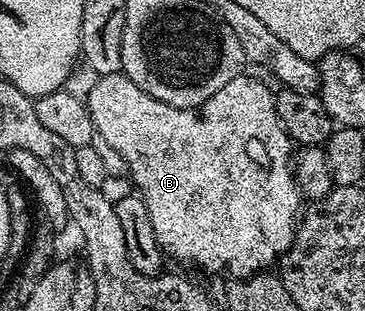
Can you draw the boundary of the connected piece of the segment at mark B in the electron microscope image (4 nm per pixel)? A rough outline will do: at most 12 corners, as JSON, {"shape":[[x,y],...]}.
{"shape":[[274,91],[87,99],[168,257],[234,279],[293,243]]}

